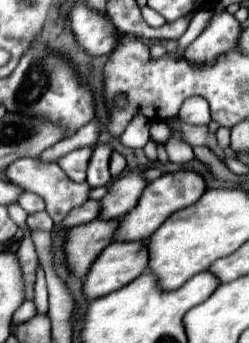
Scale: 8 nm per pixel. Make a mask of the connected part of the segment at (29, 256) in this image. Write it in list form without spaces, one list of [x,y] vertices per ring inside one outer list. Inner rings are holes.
[[[26,234],[24,240],[20,242],[20,262],[22,262],[22,272],[24,272],[24,280],[26,280],[26,298],[34,298],[34,270],[38,266],[38,256],[34,252],[34,242],[32,238]]]

